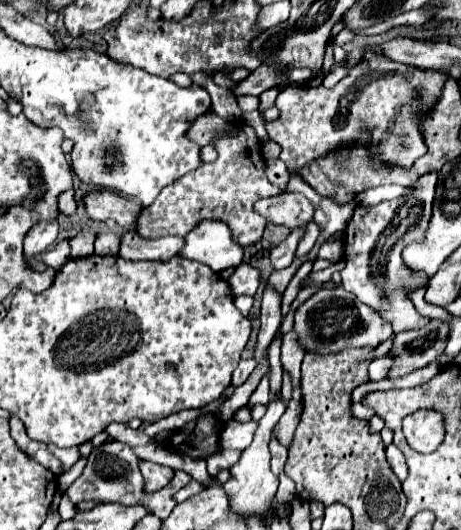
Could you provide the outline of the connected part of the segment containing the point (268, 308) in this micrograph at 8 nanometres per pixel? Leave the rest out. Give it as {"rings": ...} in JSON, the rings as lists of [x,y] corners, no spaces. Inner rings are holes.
{"rings":[[[269,285],[265,287],[263,301],[261,301],[261,329],[257,337],[257,349],[255,349],[255,361],[261,361],[267,353],[267,347],[273,341],[273,335],[277,333],[281,325],[281,295]]]}

